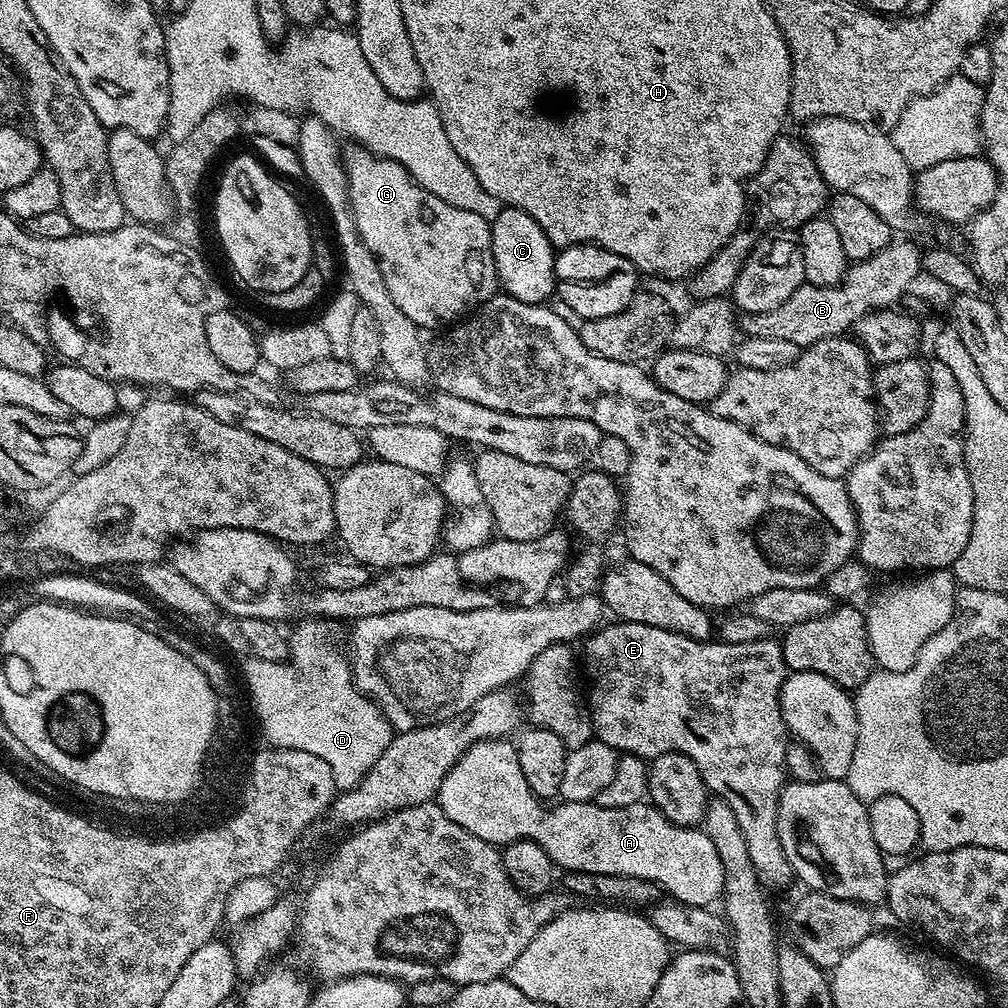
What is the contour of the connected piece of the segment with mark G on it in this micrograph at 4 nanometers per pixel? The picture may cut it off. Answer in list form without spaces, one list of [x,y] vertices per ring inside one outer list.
[[[363,146],[351,147],[343,149],[342,159],[352,217],[362,242],[376,255],[382,278],[386,278],[386,290],[390,290],[390,298],[394,298],[394,306],[422,330],[439,329],[497,295],[498,277],[489,220],[478,218],[478,214],[470,210],[458,210],[458,206],[450,206],[450,202],[442,202],[442,198],[426,191],[398,162],[377,156]]]

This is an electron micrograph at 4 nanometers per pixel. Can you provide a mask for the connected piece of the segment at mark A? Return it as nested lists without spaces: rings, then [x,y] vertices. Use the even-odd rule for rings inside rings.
[[[504,738],[476,741],[446,774],[438,793],[438,803],[446,818],[458,822],[458,826],[488,844],[507,846],[519,840],[534,841],[542,846],[542,850],[546,850],[553,865],[560,870],[618,877],[632,876],[656,885],[665,893],[668,891],[673,901],[693,906],[711,905],[711,900],[715,896],[717,899],[722,892],[722,862],[718,858],[718,850],[714,850],[714,842],[706,838],[704,831],[680,828],[677,824],[670,823],[648,802],[625,808],[601,808],[595,802],[560,802],[552,806],[557,808],[545,806],[521,781],[520,767],[516,765],[516,744]]]

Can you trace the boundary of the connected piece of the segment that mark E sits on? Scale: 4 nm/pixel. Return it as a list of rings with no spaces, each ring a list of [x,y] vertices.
[[[617,619],[612,623],[616,624],[605,623],[603,626],[597,627],[596,631],[583,641],[583,644],[585,643],[584,664],[588,667],[588,708],[586,704],[586,712],[591,719],[595,739],[614,748],[617,753],[630,756],[655,758],[662,754],[680,752],[683,756],[690,757],[694,766],[698,766],[698,774],[702,774],[702,782],[708,787],[709,793],[715,799],[726,802],[726,806],[730,806],[730,810],[734,810],[734,818],[738,818],[738,826],[742,829],[742,838],[746,838],[746,850],[750,854],[754,874],[758,874],[765,889],[784,888],[788,883],[793,883],[792,867],[790,862],[786,862],[786,850],[782,850],[782,838],[778,838],[780,794],[784,791],[786,783],[784,759],[790,743],[790,733],[788,727],[784,725],[784,715],[780,709],[780,688],[784,684],[786,675],[784,649],[781,641],[769,638],[741,644],[705,642],[670,630],[662,630],[658,626],[646,626],[642,622]]]

